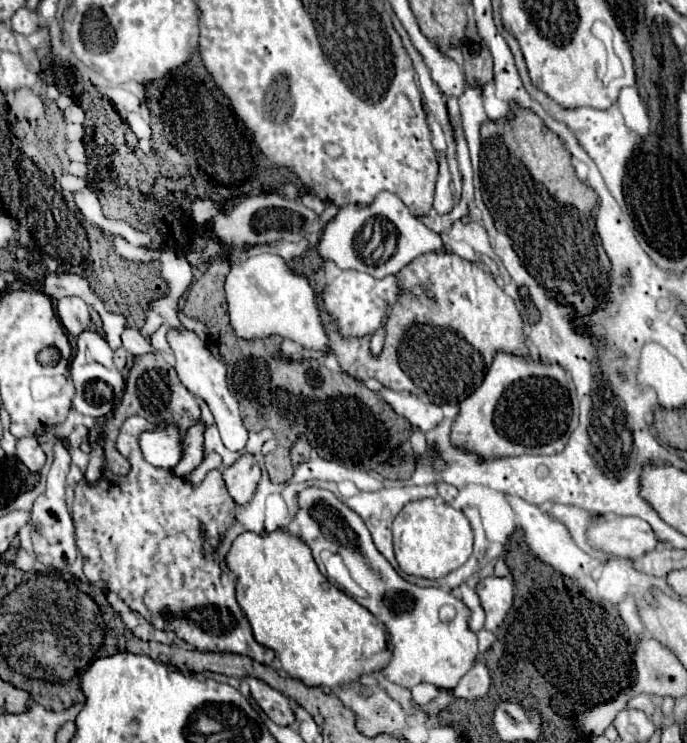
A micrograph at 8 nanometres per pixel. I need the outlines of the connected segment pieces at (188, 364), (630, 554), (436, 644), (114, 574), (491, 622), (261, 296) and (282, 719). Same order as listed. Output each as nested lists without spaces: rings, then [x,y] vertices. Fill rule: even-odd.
[[[169,328],[167,332],[167,342],[175,354],[175,370],[179,374],[179,380],[187,386],[187,390],[191,390],[195,396],[203,398],[213,416],[215,416],[215,422],[217,422],[217,428],[221,432],[221,438],[223,438],[223,444],[229,448],[229,450],[235,450],[235,452],[241,452],[245,448],[245,442],[247,442],[247,430],[241,422],[241,416],[239,416],[239,404],[237,400],[233,398],[233,394],[229,392],[227,388],[227,372],[225,372],[225,366],[221,360],[217,360],[207,344],[193,332],[193,330],[187,330],[187,328]]]
[[[601,518],[589,528],[587,536],[591,546],[631,560],[659,544],[655,532],[641,518]]]
[[[317,486],[303,488],[297,494],[297,514],[289,522],[289,532],[305,540],[305,544],[313,550],[315,560],[323,550],[339,552],[351,578],[367,592],[367,596],[357,598],[357,602],[365,606],[379,622],[383,622],[385,628],[389,628],[391,636],[391,660],[381,670],[385,678],[403,688],[413,688],[421,682],[431,682],[441,690],[453,690],[459,684],[459,680],[469,672],[477,656],[477,634],[469,628],[473,612],[469,606],[463,604],[463,600],[455,598],[443,588],[421,588],[417,584],[407,582],[397,574],[397,570],[389,562],[381,566],[375,564],[369,554],[381,552],[377,552],[365,522],[331,490]],[[443,606],[455,608],[453,620],[441,620],[439,612]]]
[[[131,416],[121,426],[117,438],[117,450],[129,458],[131,462],[129,474],[115,476],[111,472],[105,472],[95,486],[87,486],[85,480],[81,480],[75,486],[73,522],[79,536],[77,548],[85,558],[85,568],[83,568],[85,576],[89,578],[89,582],[99,582],[99,580],[105,582],[105,586],[111,592],[119,594],[121,600],[131,610],[139,612],[155,628],[175,632],[179,638],[193,644],[197,650],[233,652],[263,662],[267,648],[257,644],[251,632],[251,624],[235,600],[235,580],[225,576],[221,568],[213,560],[205,558],[203,554],[205,538],[217,536],[223,528],[227,528],[233,522],[235,504],[231,498],[223,502],[221,500],[223,496],[219,496],[217,498],[219,502],[215,502],[213,496],[193,494],[193,484],[189,484],[185,478],[177,478],[173,476],[171,470],[163,470],[149,464],[141,454],[139,434],[151,428],[155,426],[141,416]]]
[[[485,578],[477,584],[477,594],[481,596],[481,606],[485,610],[485,630],[495,630],[513,604],[513,578]]]
[[[257,254],[243,260],[231,260],[231,270],[225,278],[225,294],[229,322],[237,338],[265,340],[277,334],[301,344],[307,350],[329,352],[309,278],[295,274],[281,256]]]
[[[243,678],[249,688],[251,688],[251,696],[253,700],[259,704],[259,708],[275,722],[281,726],[289,726],[295,720],[295,714],[289,706],[289,698],[285,694],[281,694],[279,690],[271,688],[269,684],[265,684],[263,680],[257,678]]]

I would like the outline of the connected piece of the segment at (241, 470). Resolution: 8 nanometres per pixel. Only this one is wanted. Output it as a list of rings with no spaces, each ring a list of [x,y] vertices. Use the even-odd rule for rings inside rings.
[[[243,452],[235,460],[235,464],[223,470],[223,480],[227,484],[227,490],[237,504],[245,504],[251,500],[259,478],[261,478],[261,468],[255,456],[249,452]]]

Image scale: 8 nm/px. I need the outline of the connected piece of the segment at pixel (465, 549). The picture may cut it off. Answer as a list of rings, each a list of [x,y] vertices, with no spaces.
[[[439,498],[405,504],[393,522],[393,544],[399,568],[421,578],[441,578],[463,566],[473,552],[473,530],[467,516]]]

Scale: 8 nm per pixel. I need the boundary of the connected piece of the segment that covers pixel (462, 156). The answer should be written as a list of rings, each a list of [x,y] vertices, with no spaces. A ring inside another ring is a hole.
[[[459,112],[453,116],[453,132],[455,132],[455,144],[457,144],[457,162],[459,162],[459,170],[461,170],[461,176],[463,176],[463,196],[467,194],[467,200],[471,204],[473,202],[473,170],[471,170],[467,140],[463,136]]]

